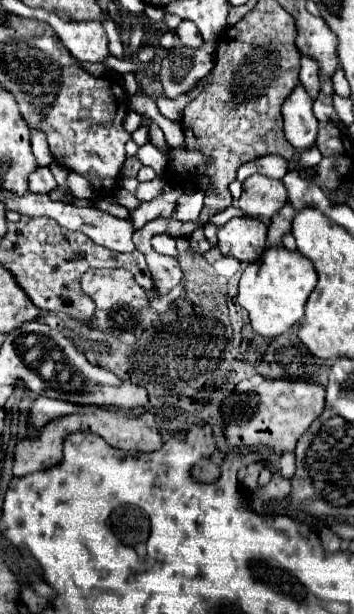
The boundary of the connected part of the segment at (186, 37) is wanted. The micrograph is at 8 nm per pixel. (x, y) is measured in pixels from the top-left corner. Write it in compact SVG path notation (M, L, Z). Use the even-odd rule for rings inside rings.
M189 20L181 22L181 26L175 32L177 32L181 44L185 44L185 46L203 46L203 38L201 38L201 34L199 34L199 30L193 22L189 22Z

